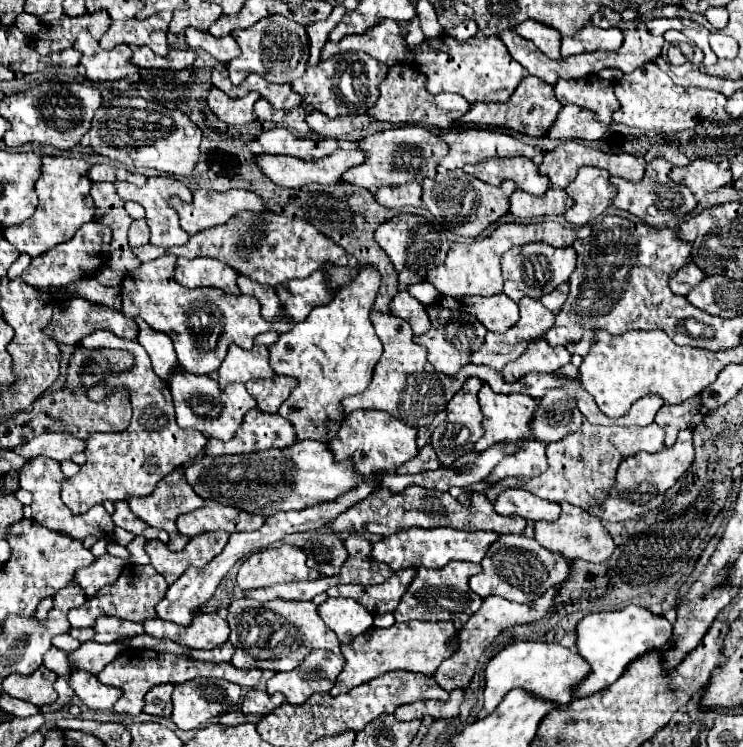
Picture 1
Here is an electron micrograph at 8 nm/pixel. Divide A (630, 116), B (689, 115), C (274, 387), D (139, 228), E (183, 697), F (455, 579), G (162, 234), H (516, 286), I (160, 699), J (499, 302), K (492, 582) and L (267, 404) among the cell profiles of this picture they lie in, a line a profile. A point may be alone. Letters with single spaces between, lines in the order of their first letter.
A B
C L
D
E
F
G
H
I
J
K

